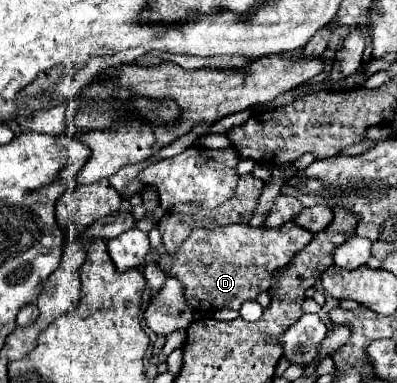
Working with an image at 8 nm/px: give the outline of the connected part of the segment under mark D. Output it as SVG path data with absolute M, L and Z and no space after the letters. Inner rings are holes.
M289 222L283 228L251 228L249 224L231 224L221 226L219 230L193 230L177 256L165 254L157 264L165 270L167 276L175 276L183 282L185 298L193 306L193 310L203 314L211 314L221 306L239 310L243 302L255 300L257 294L267 292L271 286L273 270L285 266L301 248L305 248L313 240L313 236L313 232L303 230L295 222Z

